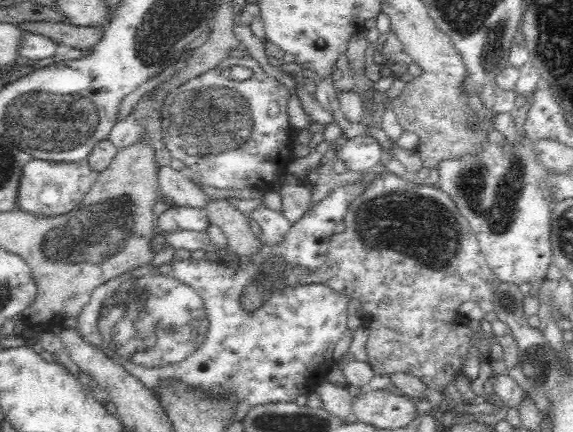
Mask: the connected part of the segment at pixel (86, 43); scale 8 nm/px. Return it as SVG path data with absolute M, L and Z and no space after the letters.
M30 21L16 25L24 32L38 33L52 39L57 45L63 44L81 51L94 49L103 36L99 27L74 26L66 22Z

